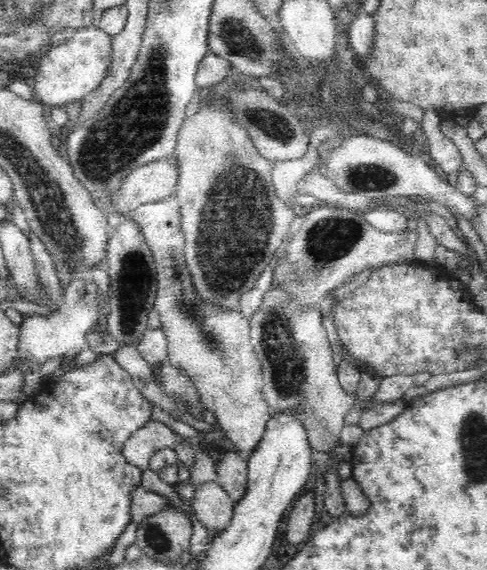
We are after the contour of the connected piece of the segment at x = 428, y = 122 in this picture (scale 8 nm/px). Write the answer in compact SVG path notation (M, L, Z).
M428 108L420 125L427 136L429 151L438 171L446 177L454 177L464 169L458 146L439 128L439 112Z

